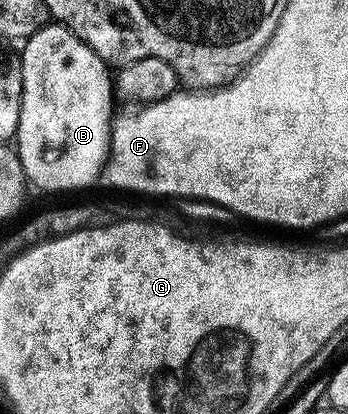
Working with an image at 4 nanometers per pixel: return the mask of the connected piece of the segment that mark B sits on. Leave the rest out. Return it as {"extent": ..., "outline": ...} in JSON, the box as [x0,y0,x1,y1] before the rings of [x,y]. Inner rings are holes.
{"extent":[16,22,116,192],"outline":[[[49,22],[50,24],[38,26],[28,39],[21,46],[22,56],[20,55],[20,63],[22,66],[22,101],[20,102],[20,122],[18,123],[18,135],[16,137],[16,151],[19,160],[22,163],[23,174],[25,179],[35,184],[38,188],[43,188],[46,192],[74,192],[77,188],[86,188],[89,184],[94,184],[98,180],[98,175],[103,175],[104,169],[108,164],[110,155],[110,126],[112,123],[112,113],[115,111],[116,105],[115,91],[112,89],[112,72],[108,67],[107,61],[102,60],[96,54],[96,50],[92,50],[85,44],[71,28],[57,22]]]}

